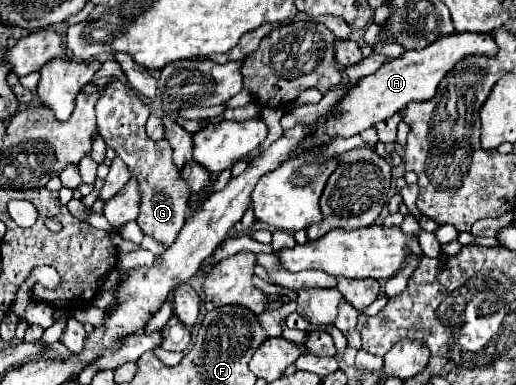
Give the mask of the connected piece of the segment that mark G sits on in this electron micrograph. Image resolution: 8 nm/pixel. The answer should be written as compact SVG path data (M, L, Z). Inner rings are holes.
M91 81L81 91L85 94L99 95L95 103L99 135L103 137L107 147L113 149L117 157L125 161L125 165L131 171L131 177L139 181L141 213L137 217L137 225L141 227L143 233L151 235L155 241L169 247L175 241L181 227L185 225L189 187L181 179L177 167L171 161L169 143L165 139L153 141L145 131L145 123L149 119L147 103L139 97L139 93L135 93L135 89L131 89L127 83L121 83L121 81L113 81L111 85L105 85L105 87L99 87Z

